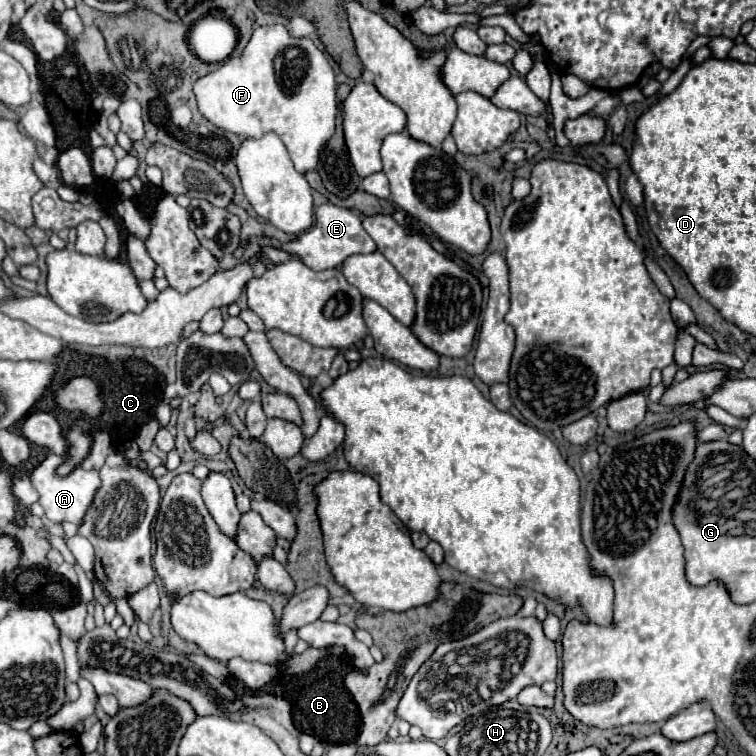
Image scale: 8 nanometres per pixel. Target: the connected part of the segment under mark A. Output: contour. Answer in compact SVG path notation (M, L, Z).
M49 454L37 468L31 470L29 474L29 480L33 484L33 488L37 490L39 494L39 504L43 506L45 510L45 516L53 522L73 522L73 524L79 524L81 518L83 518L83 512L89 508L97 488L99 488L99 474L97 470L83 470L81 466L75 466L71 470L71 474L67 476L57 476L55 470L65 462L63 456L57 456L57 454Z

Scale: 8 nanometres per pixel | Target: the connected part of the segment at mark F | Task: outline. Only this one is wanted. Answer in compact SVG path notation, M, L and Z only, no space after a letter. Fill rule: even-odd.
M273 24L255 28L245 50L235 58L229 56L217 70L199 78L193 86L193 92L197 96L199 112L223 130L243 138L259 138L267 132L275 132L283 140L295 168L305 174L307 170L315 170L323 144L335 132L335 88L335 74L323 52L309 38L295 38L283 24Z

